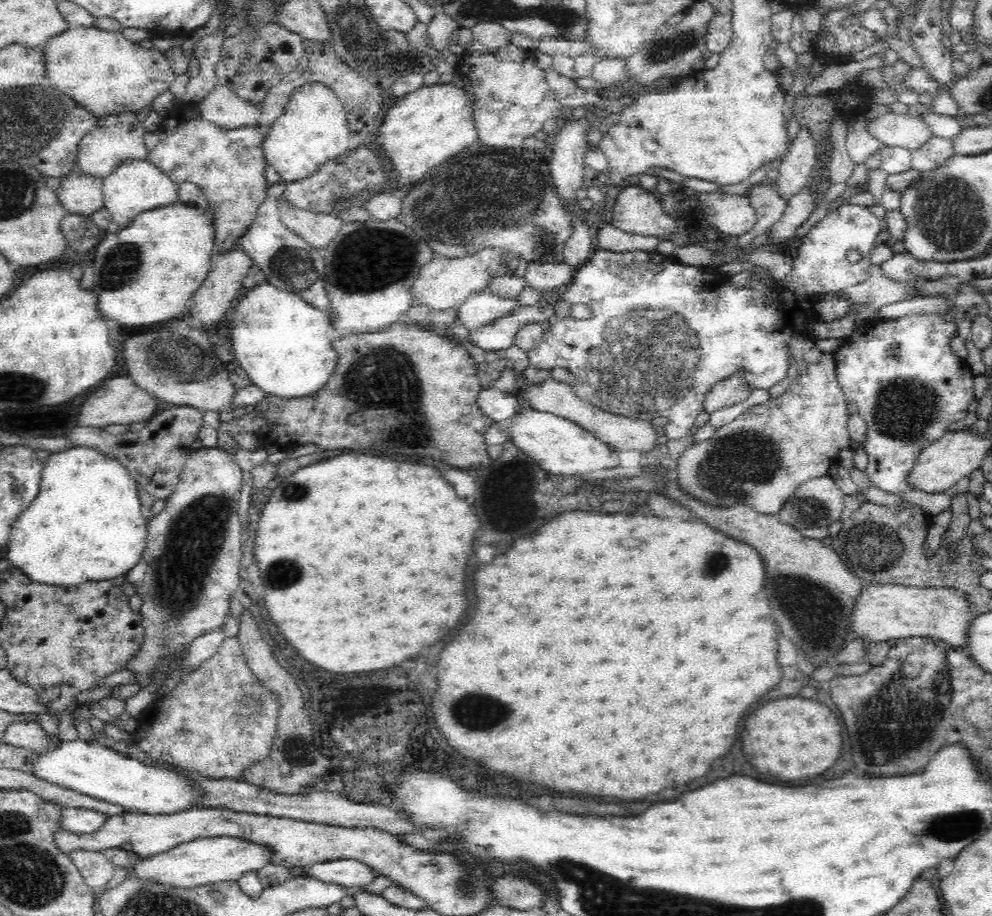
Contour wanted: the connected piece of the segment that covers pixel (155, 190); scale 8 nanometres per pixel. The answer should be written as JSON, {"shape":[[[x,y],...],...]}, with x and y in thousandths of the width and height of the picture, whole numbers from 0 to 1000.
{"shape":[[[137,176],[121,180],[111,192],[105,194],[104,219],[122,250],[128,248],[140,234],[155,228],[168,228],[180,221],[180,204],[164,186],[151,176]]]}

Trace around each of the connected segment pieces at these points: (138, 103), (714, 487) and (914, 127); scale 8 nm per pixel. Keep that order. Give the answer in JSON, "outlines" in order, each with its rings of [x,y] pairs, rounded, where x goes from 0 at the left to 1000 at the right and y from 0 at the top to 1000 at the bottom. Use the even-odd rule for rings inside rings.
{"outlines":[[[[93,27],[76,28],[63,34],[45,49],[47,70],[47,91],[77,107],[89,116],[99,128],[108,124],[123,124],[125,121],[139,123],[153,112],[159,103],[167,100],[179,82],[173,76],[165,57],[157,51],[144,52],[143,48],[133,46],[119,33],[103,33]]],[[[829,384],[825,391],[825,395],[815,397],[808,408],[804,408],[800,415],[795,417],[794,425],[789,430],[782,432],[782,434],[776,433],[771,439],[768,439],[768,441],[756,443],[752,450],[748,450],[748,452],[744,453],[734,463],[724,466],[714,480],[694,488],[684,500],[684,505],[681,510],[682,521],[685,522],[686,529],[691,532],[691,535],[694,535],[696,539],[702,539],[704,544],[710,544],[712,548],[723,549],[726,552],[752,550],[768,561],[783,562],[792,550],[794,544],[799,541],[801,535],[808,526],[813,526],[817,522],[833,520],[836,513],[844,507],[847,491],[853,489],[853,487],[857,489],[857,483],[860,479],[856,473],[857,454],[855,450],[855,437],[842,412],[841,393],[837,385]]],[[[893,123],[884,130],[875,131],[878,145],[892,159],[908,159],[921,166],[943,146],[932,126]]]]}

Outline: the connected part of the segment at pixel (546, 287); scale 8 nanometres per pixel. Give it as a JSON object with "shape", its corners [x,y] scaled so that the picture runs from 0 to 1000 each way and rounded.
{"shape":[[[534,286],[530,297],[531,311],[550,319],[558,316],[568,317],[578,307],[583,293],[575,290],[571,286],[552,286],[552,288]]]}

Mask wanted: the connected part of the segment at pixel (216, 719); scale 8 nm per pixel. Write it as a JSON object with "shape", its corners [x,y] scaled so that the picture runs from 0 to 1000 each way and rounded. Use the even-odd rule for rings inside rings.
{"shape":[[[238,694],[227,695],[214,718],[204,723],[169,759],[157,762],[138,785],[140,796],[132,808],[143,820],[171,835],[200,842],[213,852],[240,852],[244,838],[271,823],[270,819],[279,797],[278,770],[256,747],[256,739],[252,739],[252,735],[248,734],[248,725],[244,722],[244,706]]]}

